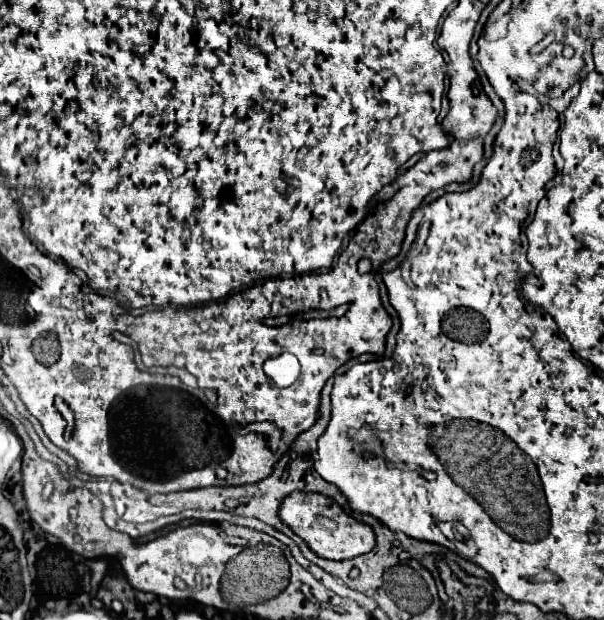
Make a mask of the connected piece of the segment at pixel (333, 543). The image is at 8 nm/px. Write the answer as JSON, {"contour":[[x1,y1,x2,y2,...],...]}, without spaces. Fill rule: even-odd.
{"contour":[[293,491,289,493,279,507,279,519,283,519,283,523,297,535,301,537,309,549,323,557,323,559,333,559,333,561,343,561,343,559,351,559,357,555,363,555,367,551,371,551,375,547,375,533,369,525,363,525,359,521,355,521,353,517,349,517,343,507,339,503,335,503,331,497,321,495,321,493,303,493,303,491],[317,517,329,517,331,521,335,521,335,529,327,529,323,527]]}

